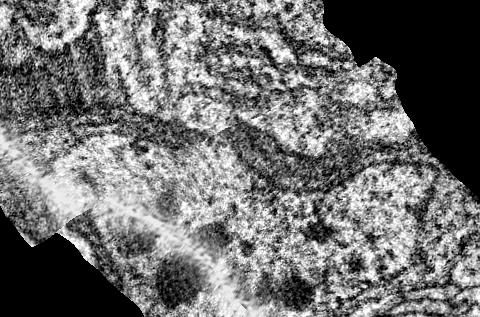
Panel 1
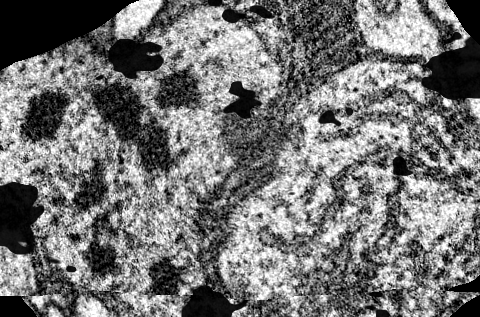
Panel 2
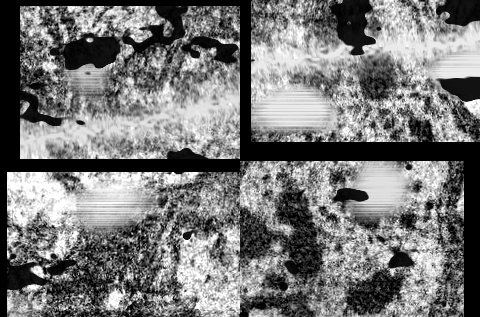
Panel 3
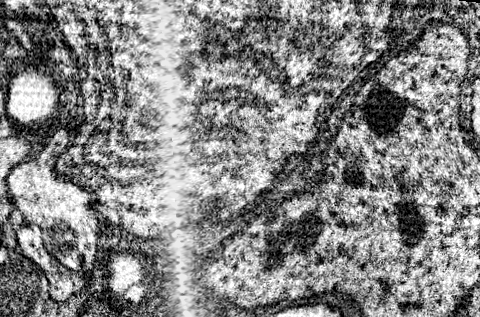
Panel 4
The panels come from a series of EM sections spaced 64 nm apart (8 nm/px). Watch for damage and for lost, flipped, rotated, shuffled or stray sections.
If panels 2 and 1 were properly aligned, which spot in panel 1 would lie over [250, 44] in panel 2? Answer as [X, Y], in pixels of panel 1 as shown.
[71, 162]

